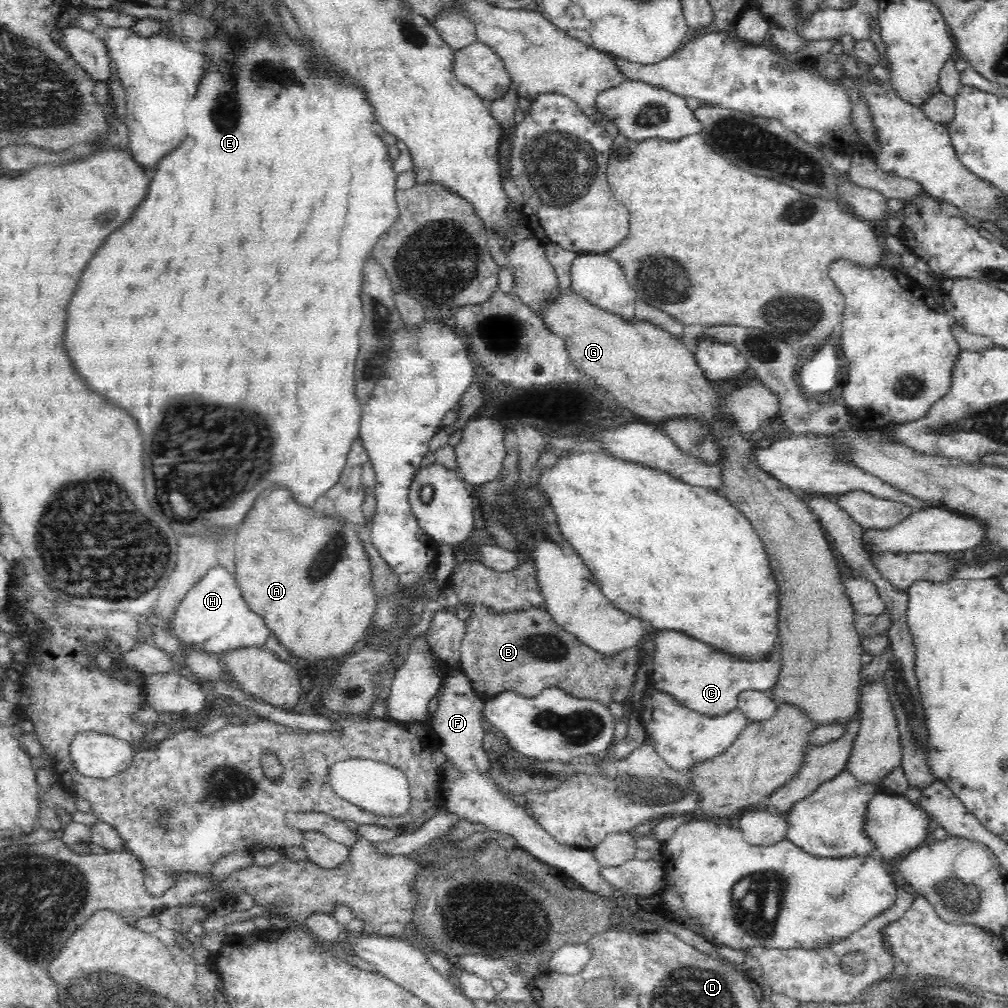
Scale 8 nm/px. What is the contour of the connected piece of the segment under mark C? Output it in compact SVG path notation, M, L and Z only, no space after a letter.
M678 630L662 632L656 638L652 655L650 689L664 692L676 702L680 702L680 705L702 715L723 716L737 708L740 692L770 692L776 686L781 664L780 656L768 654L762 660L738 659Z

